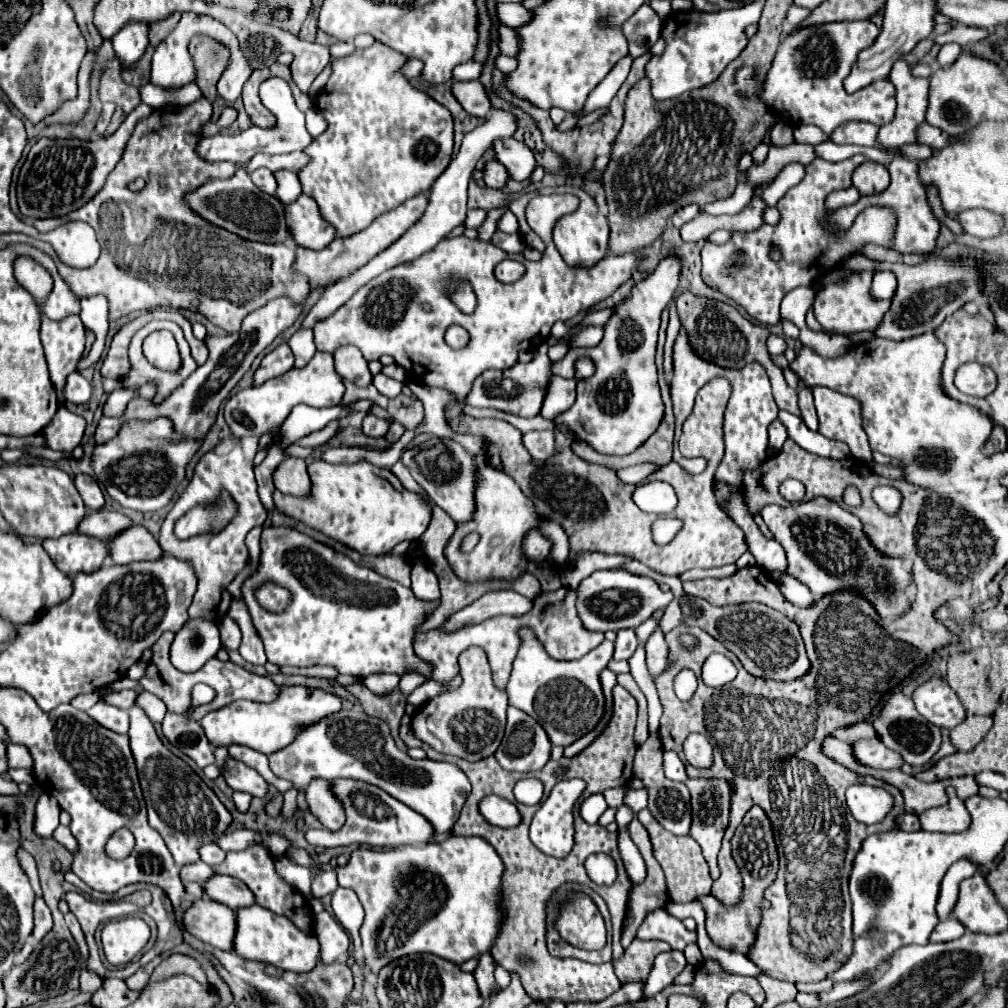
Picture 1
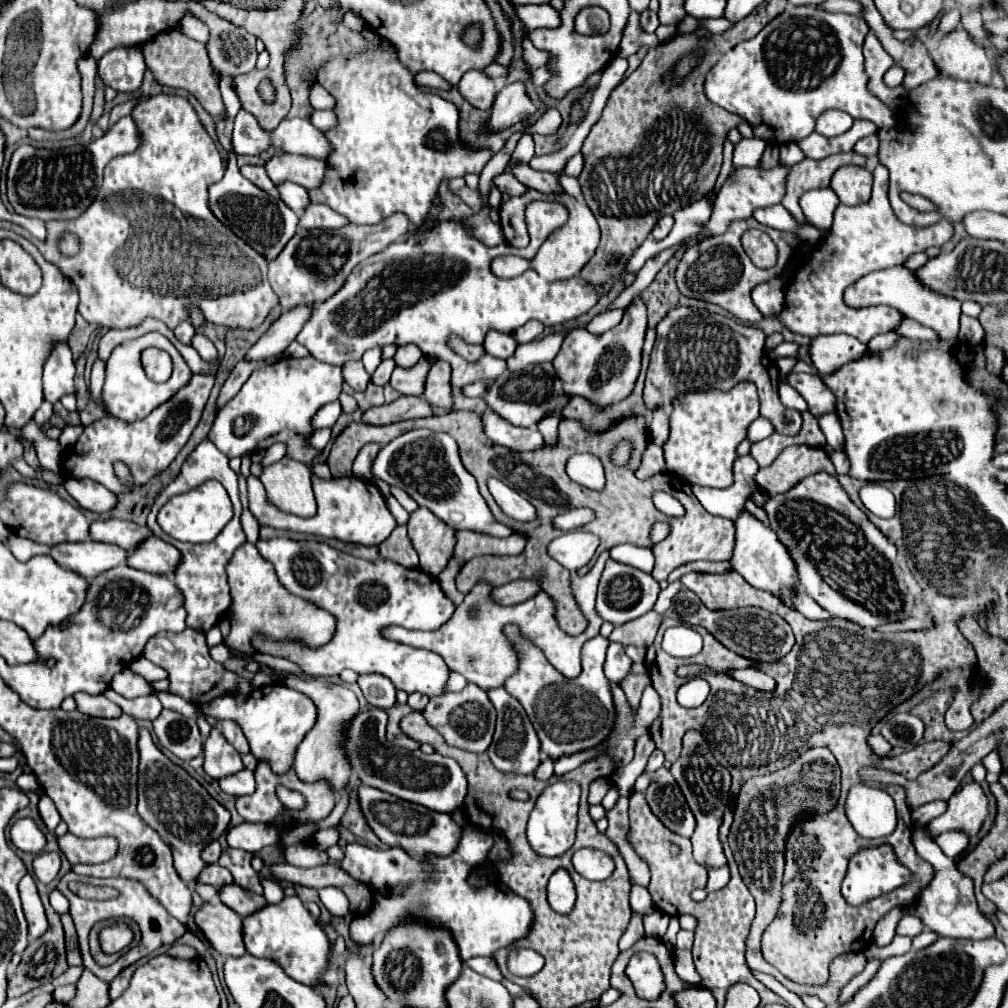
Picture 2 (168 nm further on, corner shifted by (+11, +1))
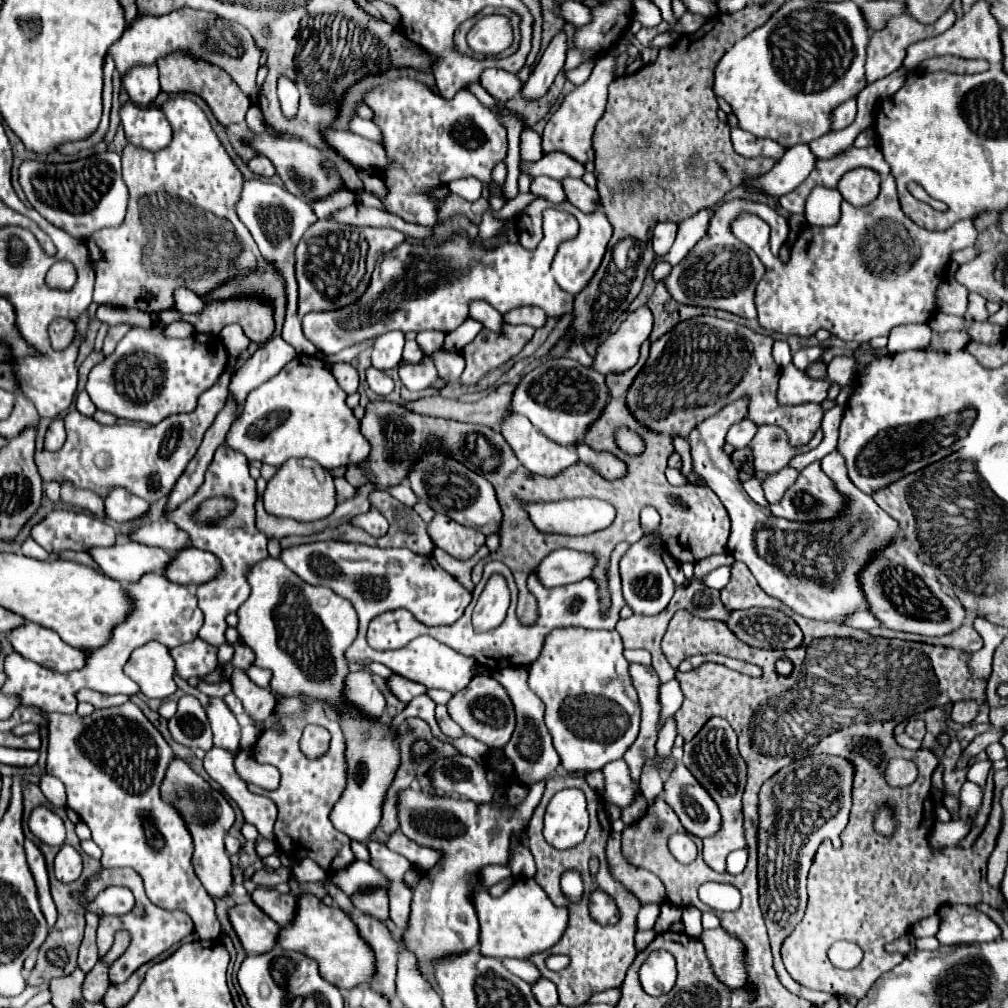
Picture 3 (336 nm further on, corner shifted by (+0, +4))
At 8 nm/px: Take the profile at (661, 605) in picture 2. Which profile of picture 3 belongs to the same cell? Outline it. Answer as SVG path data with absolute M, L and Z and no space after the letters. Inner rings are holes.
M718 567L718 569L714 569L706 579L704 579L704 583L708 585L708 587L712 587L712 589L722 589L726 583L728 583L728 579L730 579L730 567Z

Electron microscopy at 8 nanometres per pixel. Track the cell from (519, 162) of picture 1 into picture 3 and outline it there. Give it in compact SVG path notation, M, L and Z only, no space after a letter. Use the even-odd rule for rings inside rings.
M564 179L562 181L568 201L584 213L592 213L600 209L600 195L596 189L588 187L582 179Z

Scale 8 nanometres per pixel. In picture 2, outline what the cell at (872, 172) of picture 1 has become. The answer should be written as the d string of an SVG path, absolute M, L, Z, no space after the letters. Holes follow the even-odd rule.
M841 166L831 180L831 188L839 196L841 204L857 206L871 198L873 174L861 166Z

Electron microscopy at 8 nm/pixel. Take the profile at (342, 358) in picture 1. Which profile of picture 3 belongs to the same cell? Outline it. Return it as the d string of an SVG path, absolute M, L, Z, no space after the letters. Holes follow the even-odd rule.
M370 367L370 369L366 371L366 381L368 381L368 387L370 387L376 395L386 397L386 395L390 395L390 393L394 391L394 381L392 381L384 371L380 371L380 369Z

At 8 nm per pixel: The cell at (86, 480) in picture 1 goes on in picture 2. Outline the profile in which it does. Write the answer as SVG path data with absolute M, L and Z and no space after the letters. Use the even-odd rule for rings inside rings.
M63 478L65 490L79 502L81 508L91 512L107 512L115 502L115 494L109 492L105 486L89 480L89 478Z

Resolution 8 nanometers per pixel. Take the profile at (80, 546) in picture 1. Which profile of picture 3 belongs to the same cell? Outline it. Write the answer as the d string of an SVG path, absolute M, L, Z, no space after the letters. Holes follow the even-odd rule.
M136 541L112 547L96 547L90 551L90 555L100 565L104 575L120 583L136 583L136 579L146 573L164 573L164 567L168 567L172 561L170 553Z

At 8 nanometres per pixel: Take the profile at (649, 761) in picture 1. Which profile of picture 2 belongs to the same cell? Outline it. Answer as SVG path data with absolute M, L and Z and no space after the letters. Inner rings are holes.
M659 768L655 772L653 782L649 784L645 792L647 804L653 810L653 814L675 834L681 836L691 836L695 830L695 818L677 786L673 780L671 772L665 768Z

